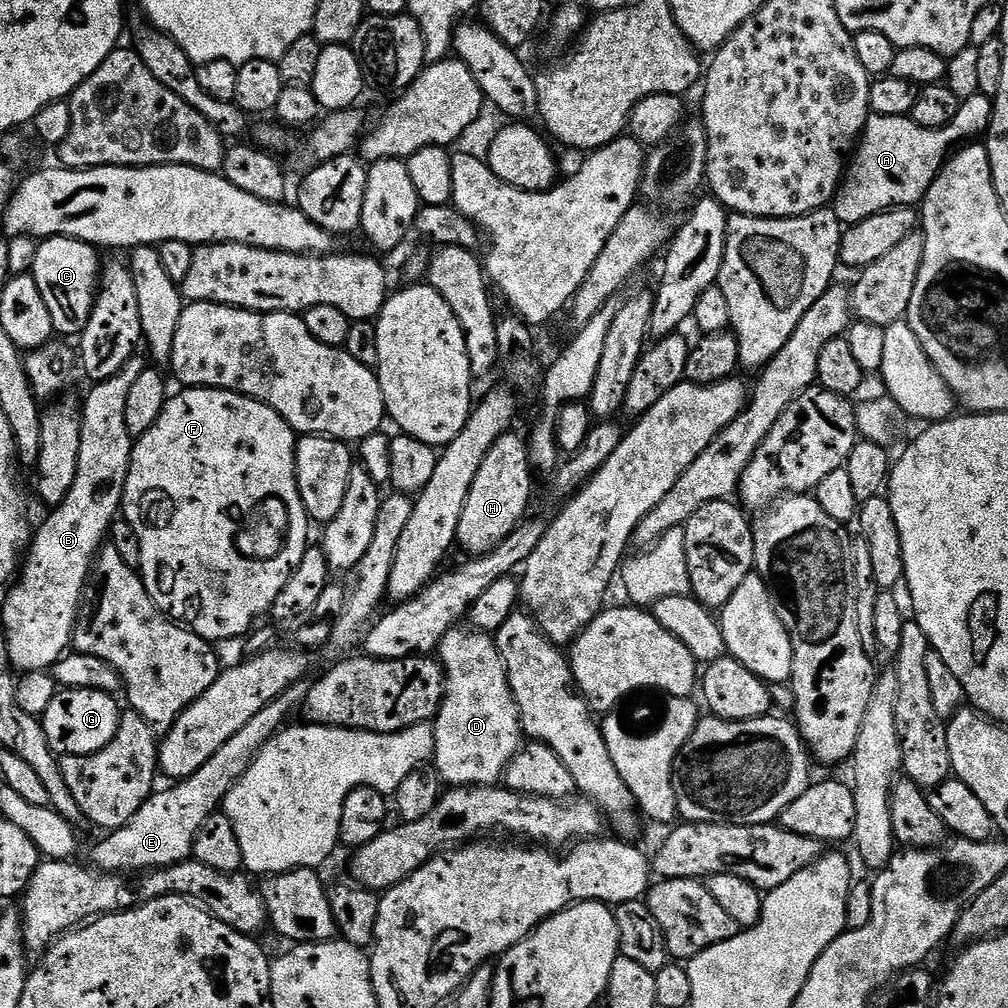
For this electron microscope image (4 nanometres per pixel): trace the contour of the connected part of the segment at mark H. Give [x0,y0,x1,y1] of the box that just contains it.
[456,430,534,557]

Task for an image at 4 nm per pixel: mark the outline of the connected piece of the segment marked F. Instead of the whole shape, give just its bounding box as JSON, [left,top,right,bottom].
[122,388,310,642]

